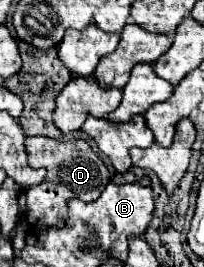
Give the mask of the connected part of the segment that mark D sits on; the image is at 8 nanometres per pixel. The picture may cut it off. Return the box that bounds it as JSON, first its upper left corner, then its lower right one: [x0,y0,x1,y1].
[25,137,111,227]

